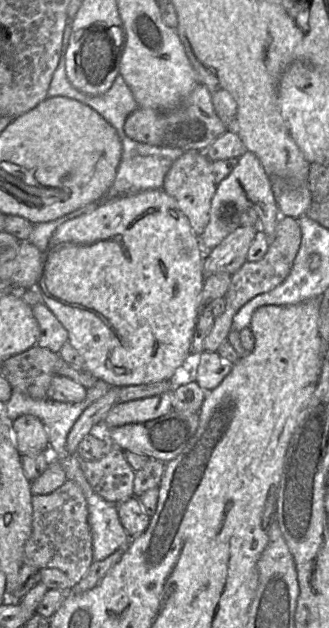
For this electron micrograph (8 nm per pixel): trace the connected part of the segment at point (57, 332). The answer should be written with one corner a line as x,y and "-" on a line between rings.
44,303
34,305
32,311
40,329
36,346
59,353
64,343
68,341
67,331

